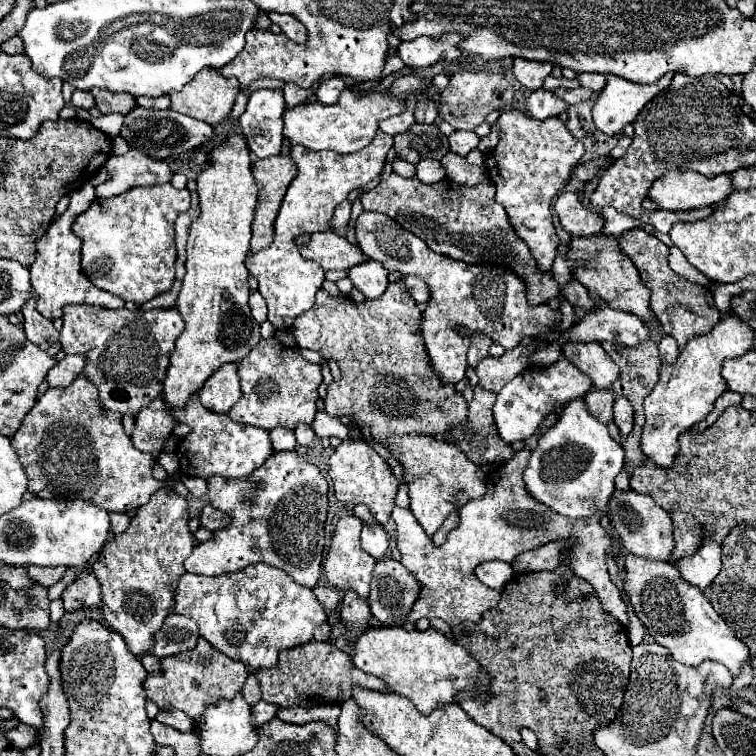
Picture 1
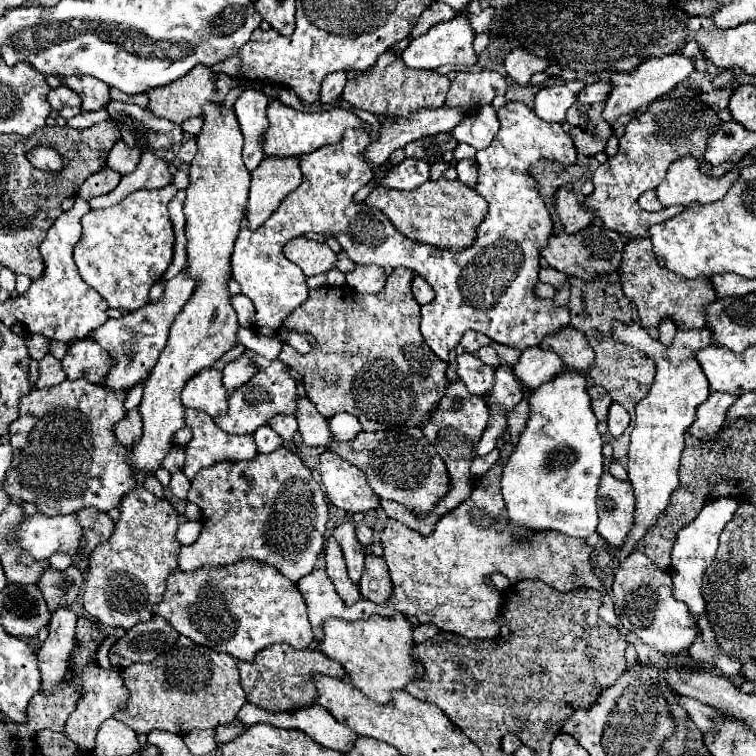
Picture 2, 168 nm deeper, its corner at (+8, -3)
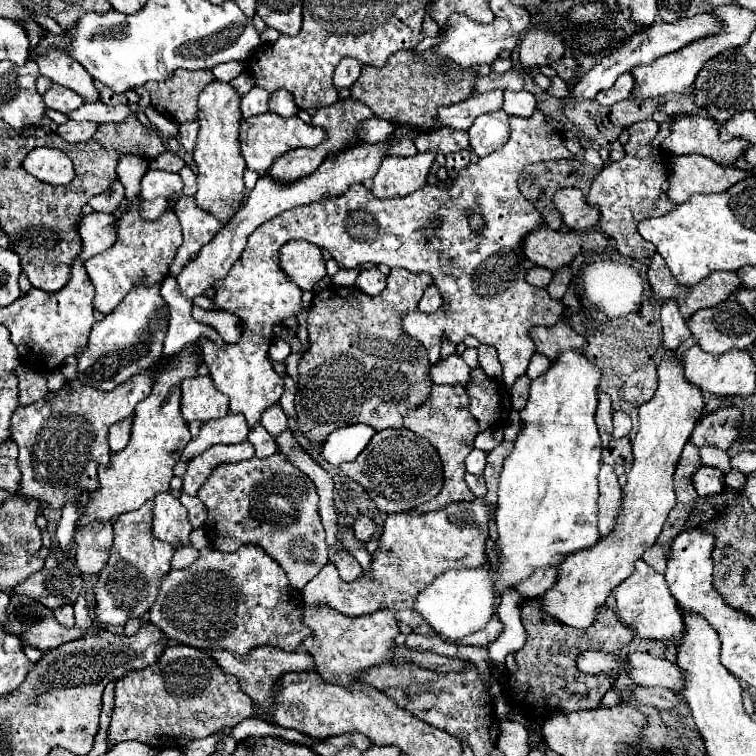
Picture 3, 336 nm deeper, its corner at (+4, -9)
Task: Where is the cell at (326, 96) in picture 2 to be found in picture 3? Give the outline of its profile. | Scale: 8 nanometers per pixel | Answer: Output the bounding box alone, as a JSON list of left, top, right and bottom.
[334,56,362,90]

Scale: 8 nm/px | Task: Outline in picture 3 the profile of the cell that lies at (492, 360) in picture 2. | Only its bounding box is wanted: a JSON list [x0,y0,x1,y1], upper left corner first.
[478,344,502,378]

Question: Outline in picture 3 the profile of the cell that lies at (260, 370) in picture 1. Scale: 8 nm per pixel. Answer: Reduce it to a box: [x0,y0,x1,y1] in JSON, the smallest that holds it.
[180,414,248,462]

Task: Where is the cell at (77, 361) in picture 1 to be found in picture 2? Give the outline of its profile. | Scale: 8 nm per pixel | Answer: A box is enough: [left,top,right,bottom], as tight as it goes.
[60,338,112,384]

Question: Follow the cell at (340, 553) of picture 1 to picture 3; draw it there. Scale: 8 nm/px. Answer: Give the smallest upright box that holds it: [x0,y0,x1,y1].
[332,552,362,582]

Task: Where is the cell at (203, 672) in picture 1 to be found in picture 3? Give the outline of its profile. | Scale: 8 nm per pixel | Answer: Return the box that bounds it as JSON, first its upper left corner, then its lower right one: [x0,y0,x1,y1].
[108,644,252,750]

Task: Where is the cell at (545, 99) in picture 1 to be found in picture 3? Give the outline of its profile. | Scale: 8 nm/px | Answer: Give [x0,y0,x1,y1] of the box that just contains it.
[574,14,720,98]

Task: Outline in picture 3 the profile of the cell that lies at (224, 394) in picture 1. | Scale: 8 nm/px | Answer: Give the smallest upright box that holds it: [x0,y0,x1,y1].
[180,376,228,424]

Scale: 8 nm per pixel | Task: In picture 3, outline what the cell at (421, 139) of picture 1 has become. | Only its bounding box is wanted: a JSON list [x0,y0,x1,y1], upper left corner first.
[414,128,470,154]

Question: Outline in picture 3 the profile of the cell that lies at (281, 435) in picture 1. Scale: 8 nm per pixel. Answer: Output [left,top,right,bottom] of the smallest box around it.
[248,424,278,458]

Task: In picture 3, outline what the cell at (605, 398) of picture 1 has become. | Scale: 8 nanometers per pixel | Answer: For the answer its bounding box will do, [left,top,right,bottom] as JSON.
[596,392,612,448]

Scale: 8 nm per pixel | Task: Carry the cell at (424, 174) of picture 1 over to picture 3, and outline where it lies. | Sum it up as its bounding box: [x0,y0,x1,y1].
[372,152,434,198]

